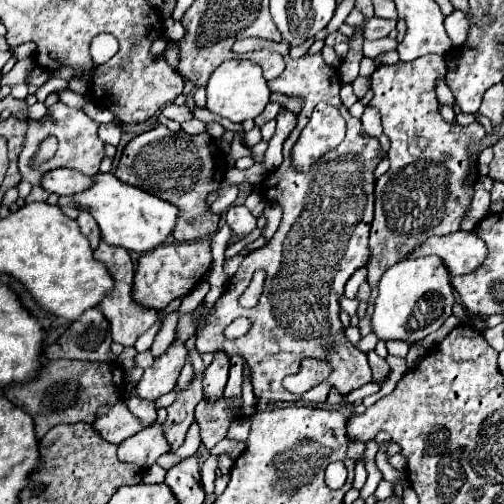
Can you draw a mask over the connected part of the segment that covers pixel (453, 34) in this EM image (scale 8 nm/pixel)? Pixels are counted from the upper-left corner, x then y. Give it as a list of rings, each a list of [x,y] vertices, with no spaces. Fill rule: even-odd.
[[[457,11],[457,13],[453,13],[453,15],[449,15],[447,19],[445,19],[445,29],[447,29],[447,33],[449,33],[449,37],[451,37],[451,41],[453,41],[453,45],[455,47],[459,47],[459,43],[463,41],[463,39],[467,39],[465,35],[469,33],[469,23],[467,23],[467,17],[461,13],[461,11]]]

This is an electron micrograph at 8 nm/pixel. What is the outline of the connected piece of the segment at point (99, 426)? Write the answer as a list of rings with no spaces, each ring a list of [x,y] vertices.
[[[123,399],[117,401],[115,405],[103,405],[97,409],[97,419],[93,423],[93,429],[97,429],[97,433],[109,441],[119,445],[123,439],[135,435],[137,431],[143,429],[141,421],[127,409],[127,405]]]

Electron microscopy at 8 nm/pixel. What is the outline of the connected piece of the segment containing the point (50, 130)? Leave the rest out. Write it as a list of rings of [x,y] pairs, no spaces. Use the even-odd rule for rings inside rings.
[[[55,103],[47,109],[47,115],[45,119],[41,121],[31,121],[29,119],[29,133],[25,137],[25,145],[23,145],[23,151],[19,155],[19,171],[23,175],[23,179],[27,179],[31,185],[39,185],[39,179],[41,179],[41,173],[49,171],[49,169],[57,169],[57,167],[67,167],[67,169],[75,169],[83,175],[95,175],[99,173],[99,165],[105,157],[105,143],[99,139],[97,135],[97,129],[99,129],[99,123],[93,121],[91,117],[87,117],[81,109],[73,109],[73,107],[67,107],[65,103]],[[49,135],[55,135],[57,141],[59,141],[59,149],[55,153],[53,159],[49,161],[43,161],[41,165],[33,167],[31,165],[31,159],[35,157],[41,141]]]

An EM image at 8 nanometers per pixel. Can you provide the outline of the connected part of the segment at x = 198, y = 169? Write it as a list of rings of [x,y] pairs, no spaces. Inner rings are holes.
[[[165,125],[137,135],[123,151],[115,177],[123,183],[135,185],[163,201],[169,201],[179,209],[173,237],[177,241],[195,241],[213,235],[219,225],[219,215],[213,215],[207,205],[209,193],[217,191],[227,171],[227,161],[221,161],[221,149],[209,133],[187,135],[183,131],[171,131]]]

